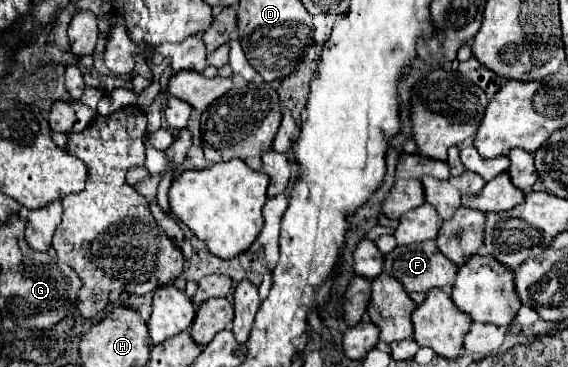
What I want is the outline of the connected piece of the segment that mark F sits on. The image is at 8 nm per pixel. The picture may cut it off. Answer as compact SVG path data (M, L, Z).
M425 241L425 243L413 243L413 245L405 245L405 247L397 247L395 251L385 255L385 267L383 271L395 279L399 279L405 287L407 293L427 293L433 287L439 289L451 289L453 287L453 279L457 277L459 267L445 259L445 255L441 255L441 251L437 251L437 243L435 241Z

